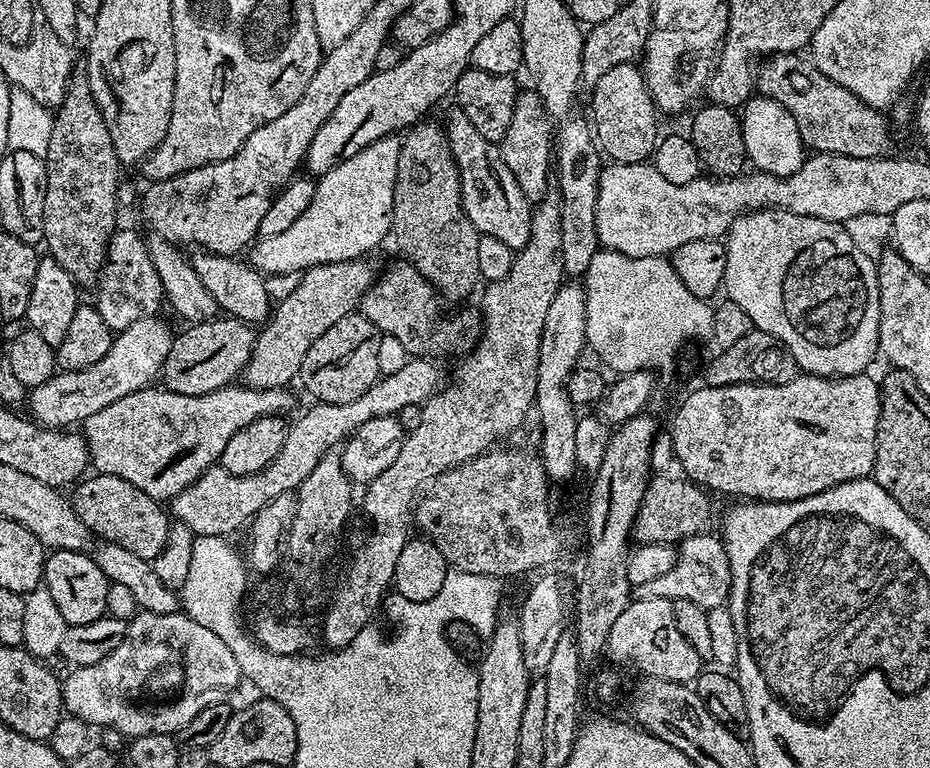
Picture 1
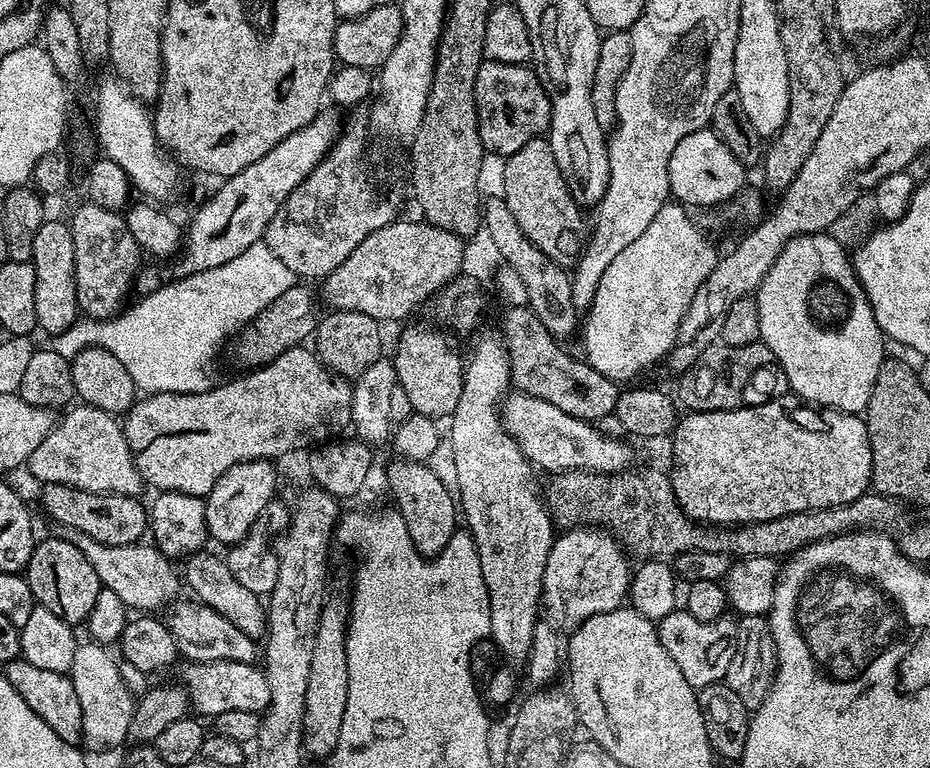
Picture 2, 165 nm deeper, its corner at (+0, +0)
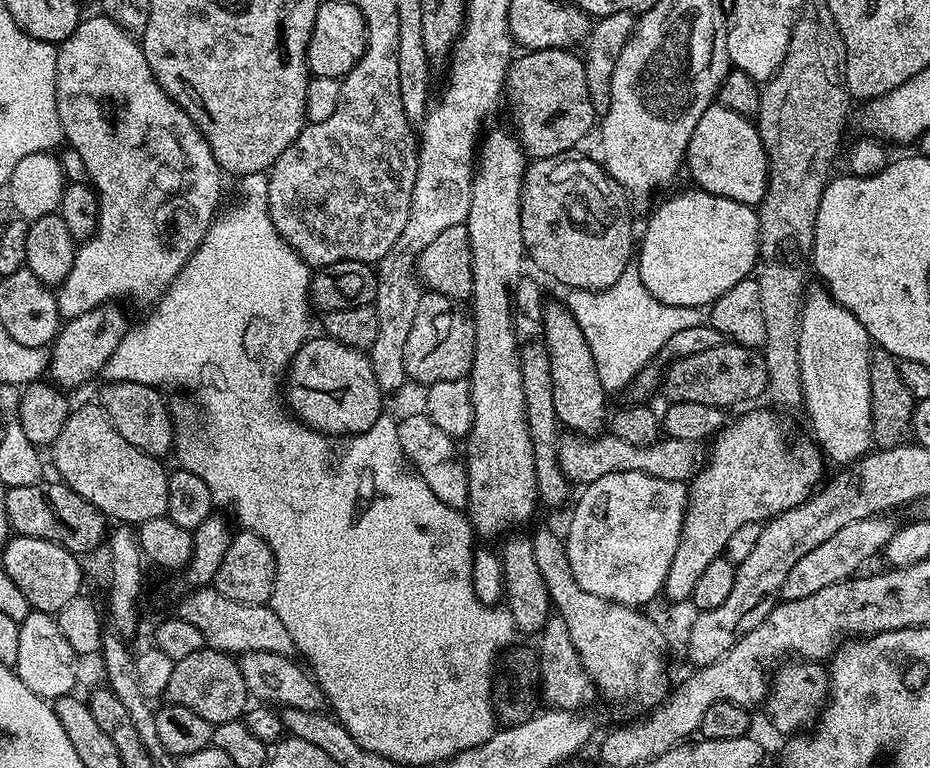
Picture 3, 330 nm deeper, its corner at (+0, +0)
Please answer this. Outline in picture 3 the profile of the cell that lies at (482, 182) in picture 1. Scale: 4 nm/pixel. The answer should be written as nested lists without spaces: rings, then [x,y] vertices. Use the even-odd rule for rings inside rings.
[[[567,303],[543,305],[542,323],[544,322],[544,337],[542,343],[550,358],[550,378],[552,379],[552,394],[554,414],[561,425],[568,427],[567,431],[581,436],[595,436],[605,427],[606,417],[610,408],[604,405],[606,393],[598,378],[597,367],[586,346],[582,330],[570,314]]]

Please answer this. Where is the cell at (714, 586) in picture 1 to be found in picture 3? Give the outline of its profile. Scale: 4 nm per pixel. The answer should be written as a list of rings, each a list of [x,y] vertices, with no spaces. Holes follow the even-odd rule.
[[[887,515],[872,516],[868,520],[859,520],[850,526],[842,526],[838,534],[833,534],[822,546],[814,546],[810,554],[798,558],[794,562],[794,570],[786,574],[786,582],[782,582],[779,599],[781,601],[797,600],[798,598],[810,598],[818,590],[825,586],[834,586],[838,582],[847,580],[859,573],[860,568],[872,555],[879,553],[890,542],[892,535],[896,533],[898,524]]]

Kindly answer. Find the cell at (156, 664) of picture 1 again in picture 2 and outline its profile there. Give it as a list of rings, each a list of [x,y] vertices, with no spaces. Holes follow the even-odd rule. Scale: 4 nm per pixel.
[[[188,662],[183,665],[183,691],[191,707],[201,712],[201,717],[214,718],[226,714],[226,710],[250,710],[263,713],[270,702],[270,686],[263,671],[256,664],[246,662]]]

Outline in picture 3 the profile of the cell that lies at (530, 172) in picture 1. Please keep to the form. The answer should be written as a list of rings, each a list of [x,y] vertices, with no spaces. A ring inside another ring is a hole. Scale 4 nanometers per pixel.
[[[565,154],[532,160],[525,167],[520,194],[522,242],[527,259],[531,263],[533,260],[550,279],[565,284],[565,289],[601,292],[618,282],[618,278],[629,269],[634,258],[632,216],[628,213],[630,196],[597,161],[595,164],[588,156],[576,155]]]

